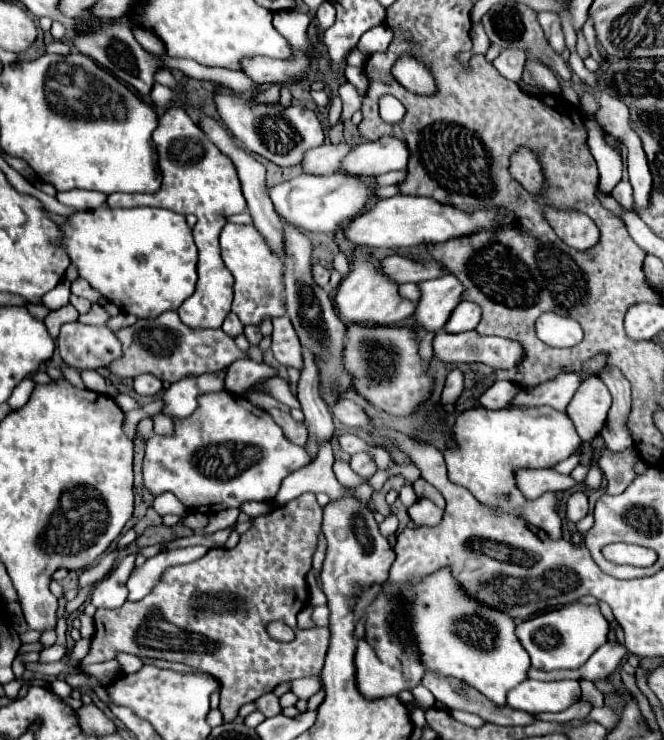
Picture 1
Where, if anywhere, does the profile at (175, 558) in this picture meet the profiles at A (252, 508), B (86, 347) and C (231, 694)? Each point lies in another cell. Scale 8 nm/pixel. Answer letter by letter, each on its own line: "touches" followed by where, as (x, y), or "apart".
A: apart
B: apart
C: touches (163, 573)

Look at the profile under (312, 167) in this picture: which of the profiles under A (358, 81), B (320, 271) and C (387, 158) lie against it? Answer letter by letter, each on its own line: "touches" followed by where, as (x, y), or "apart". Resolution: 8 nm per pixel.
A: apart
B: apart
C: touches (344, 157)

